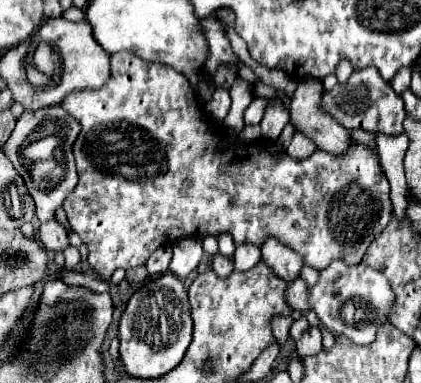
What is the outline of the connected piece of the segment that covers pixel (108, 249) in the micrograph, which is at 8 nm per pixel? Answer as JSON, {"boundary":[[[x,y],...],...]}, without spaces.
{"boundary":[[[117,52],[117,54],[111,56],[111,76],[109,76],[109,80],[107,80],[107,84],[103,88],[71,92],[71,94],[67,94],[67,98],[63,98],[61,106],[69,114],[73,114],[73,118],[81,124],[81,132],[79,132],[75,144],[73,144],[73,154],[75,154],[75,162],[77,162],[77,170],[79,170],[79,184],[65,198],[63,210],[67,214],[69,226],[73,228],[73,232],[79,234],[79,238],[83,240],[83,244],[89,250],[87,264],[105,282],[109,282],[109,278],[115,272],[115,268],[129,270],[129,268],[135,268],[135,266],[143,266],[147,262],[147,258],[159,246],[163,246],[167,242],[173,242],[177,238],[183,238],[183,236],[215,236],[217,238],[221,234],[231,234],[235,246],[239,246],[243,242],[249,242],[249,244],[255,244],[255,246],[263,246],[263,242],[269,236],[273,236],[281,244],[285,244],[291,250],[295,250],[297,254],[301,254],[305,264],[315,268],[315,270],[327,268],[333,260],[359,264],[363,260],[363,254],[365,254],[367,246],[373,242],[373,238],[391,220],[389,182],[387,182],[385,174],[381,172],[377,154],[373,150],[367,150],[361,144],[353,144],[345,156],[335,156],[335,154],[329,154],[325,150],[317,150],[315,154],[311,154],[305,160],[293,160],[287,154],[283,154],[283,158],[277,160],[261,144],[251,144],[251,146],[235,146],[235,144],[231,144],[229,146],[229,144],[225,144],[225,136],[223,136],[225,132],[223,132],[221,124],[215,124],[207,116],[203,116],[203,108],[199,106],[199,102],[197,102],[197,98],[193,94],[193,88],[189,86],[187,78],[181,72],[173,70],[171,66],[159,64],[159,62],[147,62],[147,60],[139,58],[133,52]]]}

